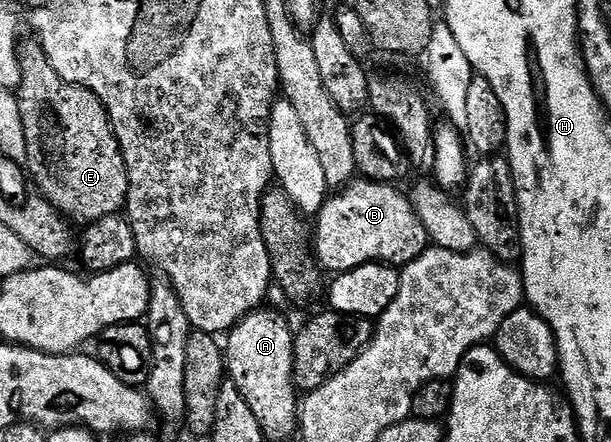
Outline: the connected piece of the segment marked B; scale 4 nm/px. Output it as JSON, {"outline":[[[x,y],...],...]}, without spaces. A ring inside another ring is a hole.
{"outline":[[[359,177],[328,198],[313,223],[313,254],[324,272],[352,271],[366,263],[406,265],[427,250],[429,240],[425,225],[418,219],[410,198],[404,192],[402,195],[397,188],[389,183],[372,183],[369,179]]]}

